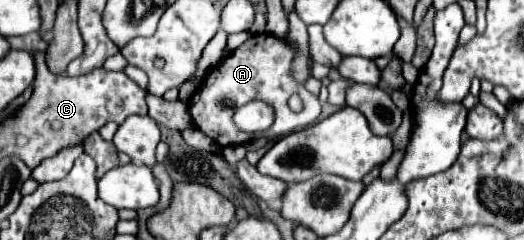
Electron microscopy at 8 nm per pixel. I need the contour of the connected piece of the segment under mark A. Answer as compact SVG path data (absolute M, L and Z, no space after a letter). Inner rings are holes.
M266 33L252 35L228 59L220 61L206 75L202 87L192 95L190 109L188 109L192 115L192 123L220 147L244 145L246 141L258 139L258 137L280 139L292 131L298 131L298 129L304 129L312 123L316 123L322 105L320 105L318 97L306 89L304 83L298 83L294 79L294 67L292 67L294 59L296 59L296 49L288 41L278 39L274 35L266 35ZM292 93L300 93L300 97L304 101L304 109L300 113L294 113L288 107L288 97ZM246 101L264 101L274 107L274 125L266 133L258 133L258 135L226 133L230 129L236 129L230 121L234 107L240 107Z

